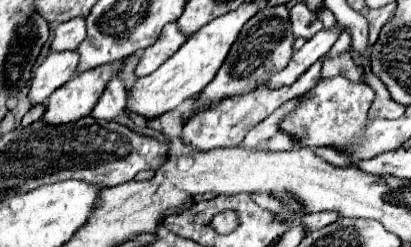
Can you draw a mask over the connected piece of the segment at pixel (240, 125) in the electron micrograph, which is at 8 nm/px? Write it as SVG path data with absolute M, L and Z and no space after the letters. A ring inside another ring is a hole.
M318 60L308 72L304 72L304 76L300 76L300 80L296 80L296 84L292 84L292 88L278 88L276 92L268 92L266 88L256 88L250 94L220 100L220 104L214 104L212 108L206 108L206 110L198 112L196 116L192 116L184 124L182 142L186 146L190 146L192 150L196 150L196 152L206 152L206 150L212 150L212 148L240 146L240 142L244 140L244 136L248 134L250 128L254 128L258 122L268 118L284 102L288 102L296 96L302 96L308 88L312 88L312 84L316 84L316 80L320 78L320 64L322 64L322 60Z

